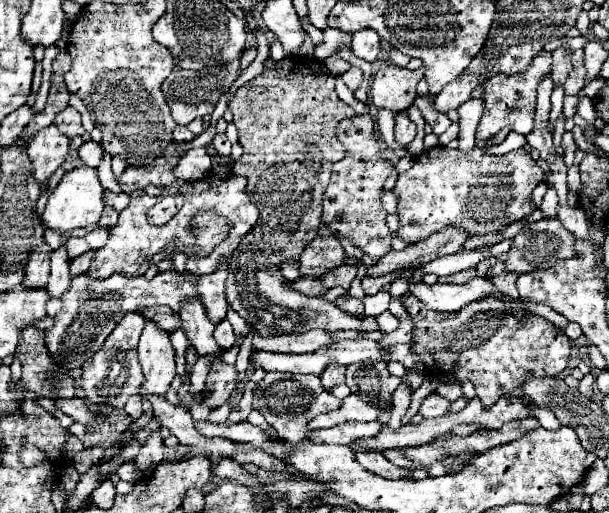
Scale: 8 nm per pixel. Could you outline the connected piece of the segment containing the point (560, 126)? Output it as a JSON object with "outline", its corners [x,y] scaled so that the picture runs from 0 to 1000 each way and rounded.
{"outline":[[[924,226],[918,228],[911,240],[911,255],[906,263],[908,277],[913,287],[913,294],[923,306],[926,306],[926,290],[921,283],[921,271],[923,271],[924,261],[928,259],[926,240],[928,240],[928,228]]]}

